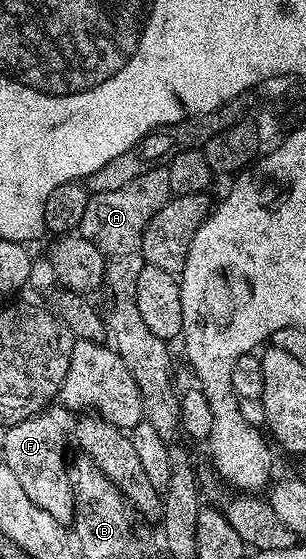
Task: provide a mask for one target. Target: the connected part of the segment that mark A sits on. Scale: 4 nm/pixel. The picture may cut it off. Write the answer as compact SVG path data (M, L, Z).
M168 169L147 170L142 176L130 180L126 188L117 188L115 192L92 194L86 204L86 216L82 216L82 224L79 228L79 233L95 244L104 257L103 289L108 290L109 302L108 314L106 310L106 330L110 335L111 345L118 352L118 356L122 356L126 368L130 368L130 376L134 376L134 384L138 384L145 419L150 424L154 424L158 436L162 436L162 440L169 444L175 443L176 434L181 433L180 394L172 387L172 354L168 351L169 343L163 338L154 336L154 332L150 332L149 326L142 321L142 315L138 312L136 289L138 272L142 272L142 268L146 265L142 256L142 232L146 232L146 224L150 224L154 215L173 197Z

